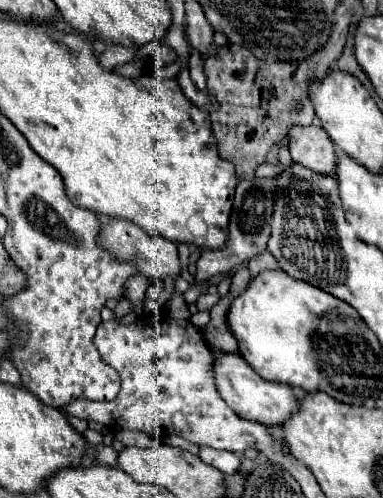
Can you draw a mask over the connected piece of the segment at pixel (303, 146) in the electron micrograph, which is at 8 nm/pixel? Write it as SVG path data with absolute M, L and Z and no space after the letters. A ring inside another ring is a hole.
M320 125L292 127L288 131L288 139L290 139L290 153L296 163L322 175L336 173L334 143Z

